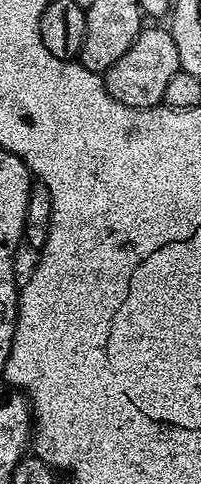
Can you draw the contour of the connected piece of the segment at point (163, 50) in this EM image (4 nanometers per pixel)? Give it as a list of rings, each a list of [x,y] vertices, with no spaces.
[[[166,26],[151,27],[139,32],[138,37],[125,49],[125,57],[120,57],[118,61],[113,61],[113,65],[103,75],[103,84],[107,86],[107,92],[111,98],[126,107],[134,107],[136,111],[146,111],[149,107],[158,107],[163,103],[165,88],[169,85],[173,73],[177,73],[181,68],[179,65],[179,54],[177,45],[173,41],[170,30]]]

